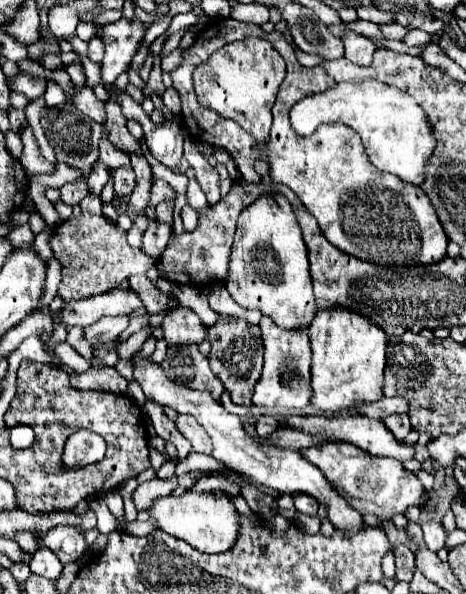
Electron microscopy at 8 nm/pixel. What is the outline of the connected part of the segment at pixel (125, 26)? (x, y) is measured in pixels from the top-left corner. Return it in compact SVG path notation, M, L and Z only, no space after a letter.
M120 18L118 22L104 24L102 28L120 28L120 34L104 34L106 56L100 66L100 76L102 76L102 84L108 86L116 80L120 72L128 70L130 60L138 50L138 42L144 36L144 26L136 20L130 22L126 18Z

